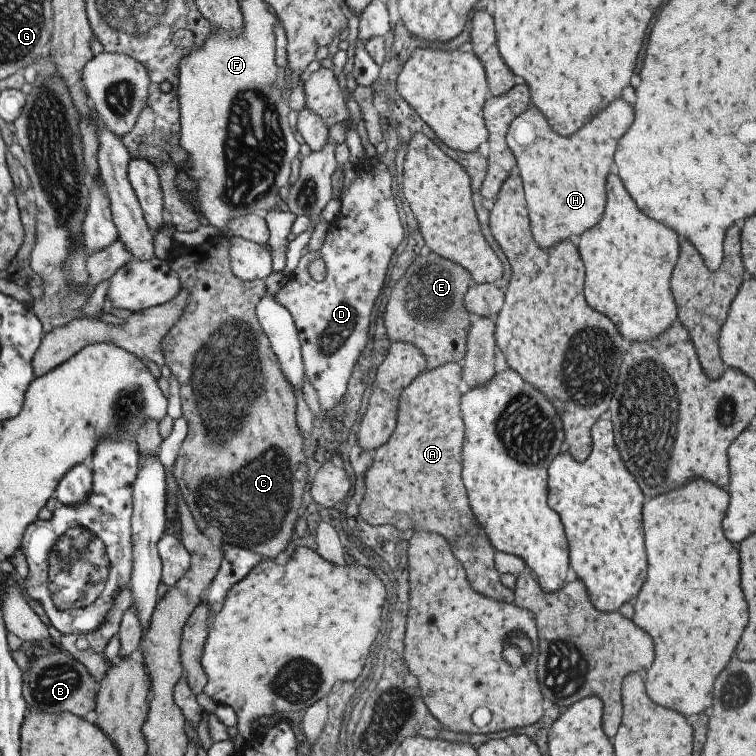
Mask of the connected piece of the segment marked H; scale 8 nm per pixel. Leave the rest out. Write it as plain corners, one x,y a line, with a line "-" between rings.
613,100
585,126
565,138
549,130
543,114
535,108
525,110
508,125
506,144
522,181
530,232
540,248
549,248
569,236
579,236
599,222
605,204
603,186
613,162
615,142
631,122
631,106
625,100

